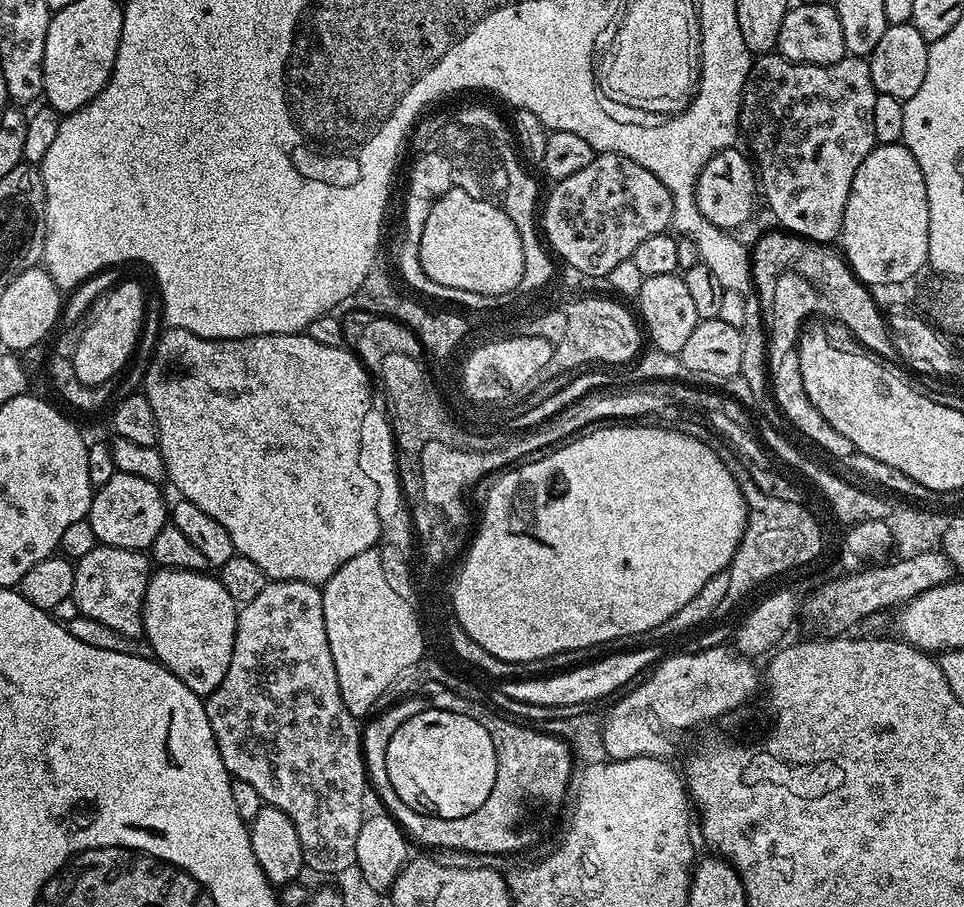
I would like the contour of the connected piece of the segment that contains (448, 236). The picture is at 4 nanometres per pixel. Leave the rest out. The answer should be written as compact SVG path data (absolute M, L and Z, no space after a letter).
M452 192L451 196L443 194L444 200L436 204L436 212L432 212L432 220L428 220L428 228L424 228L424 253L421 255L422 270L426 270L426 278L438 282L438 286L454 286L454 290L470 290L474 294L501 296L515 293L522 282L520 273L520 240L516 240L516 232L512 232L512 224L496 212L496 208L488 208L488 204L480 204L480 200L468 200L464 192Z

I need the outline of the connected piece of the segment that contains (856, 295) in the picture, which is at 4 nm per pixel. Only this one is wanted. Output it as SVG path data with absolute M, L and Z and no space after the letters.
M787 230L768 232L756 245L750 248L750 263L752 265L752 283L754 294L760 300L761 309L768 310L774 301L774 286L776 280L784 272L795 270L808 279L824 297L824 303L848 327L848 332L857 340L863 351L885 361L897 359L895 342L888 327L885 313L880 313L876 300L871 296L869 285L861 282L852 273L852 267L835 247L824 242L806 240Z

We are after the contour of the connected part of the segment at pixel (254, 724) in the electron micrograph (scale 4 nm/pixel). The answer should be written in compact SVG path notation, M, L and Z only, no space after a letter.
M269 580L267 586L254 598L254 602L243 605L236 617L236 637L234 638L234 654L230 654L230 666L226 669L226 678L218 682L216 689L204 700L206 718L210 718L210 730L214 730L214 742L218 746L218 754L222 754L222 762L229 776L246 782L258 790L265 804L274 806L294 822L294 830L298 830L298 842L302 842L304 867L324 876L335 877L337 874L353 867L356 863L356 847L358 846L358 830L362 830L362 792L366 787L366 769L364 766L364 749L362 747L362 728L357 717L346 710L342 702L342 694L338 690L338 676L334 670L334 658L330 654L330 642L326 642L326 622L322 614L322 591L317 585L297 580Z

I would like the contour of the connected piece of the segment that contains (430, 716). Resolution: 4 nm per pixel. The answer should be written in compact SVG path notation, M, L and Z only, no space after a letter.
M431 706L425 708L425 712L413 711L412 717L394 730L390 746L386 746L386 774L390 778L390 786L394 794L398 794L398 798L402 798L402 802L415 812L429 812L442 818L462 818L478 810L478 806L490 798L490 790L494 790L494 742L490 742L486 726L474 722L474 718L466 718L466 714L454 714L450 710L438 710Z

